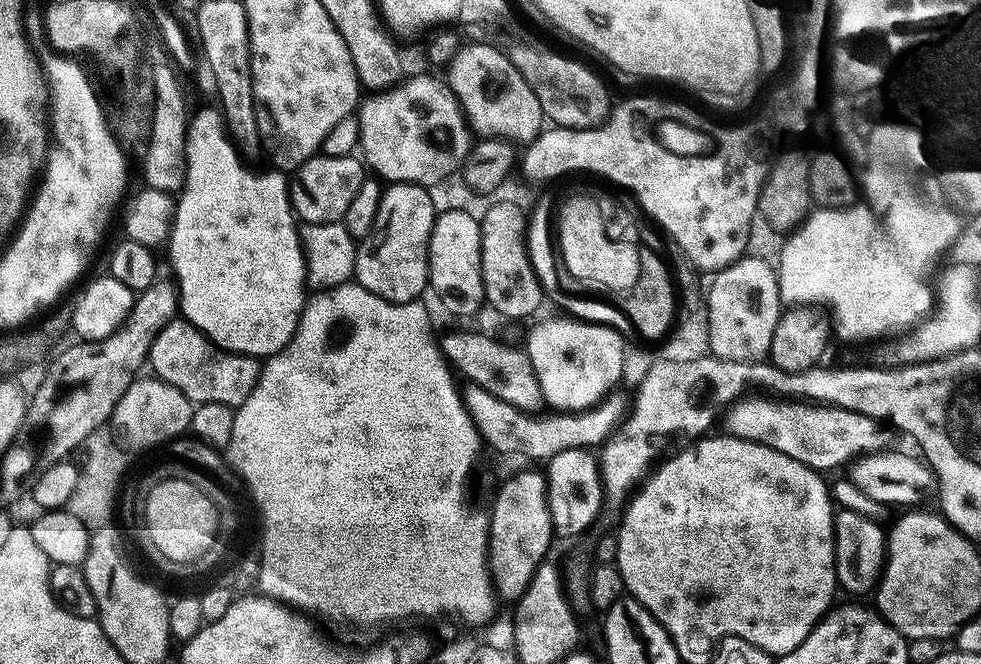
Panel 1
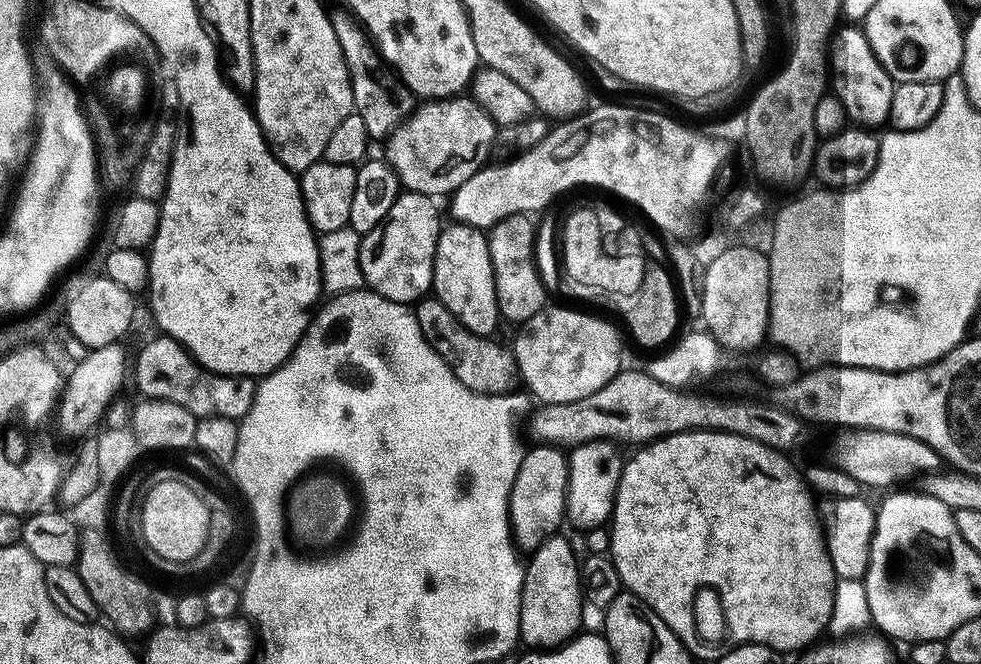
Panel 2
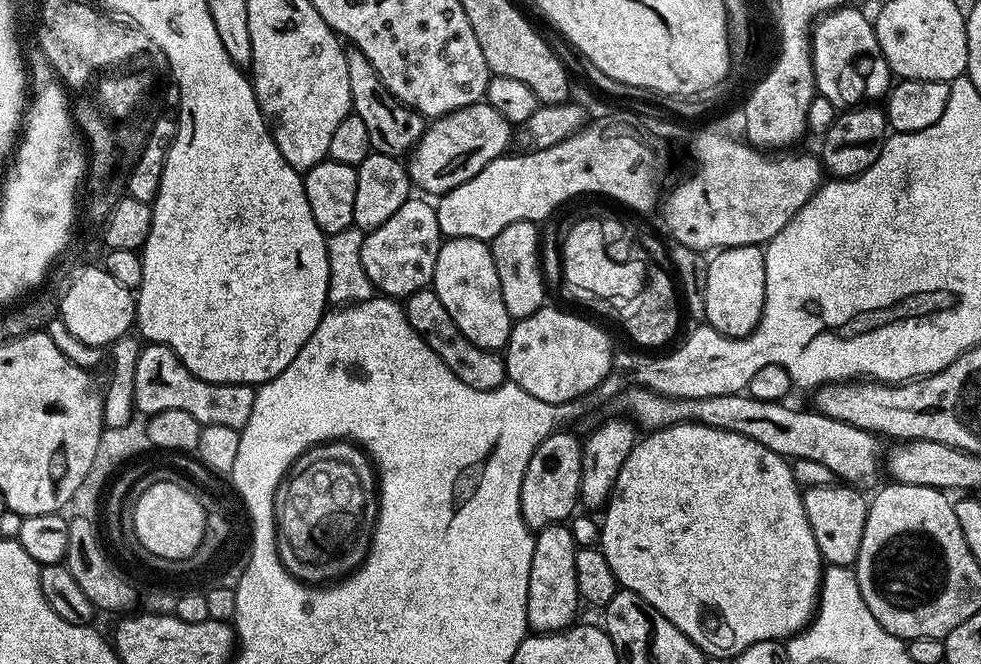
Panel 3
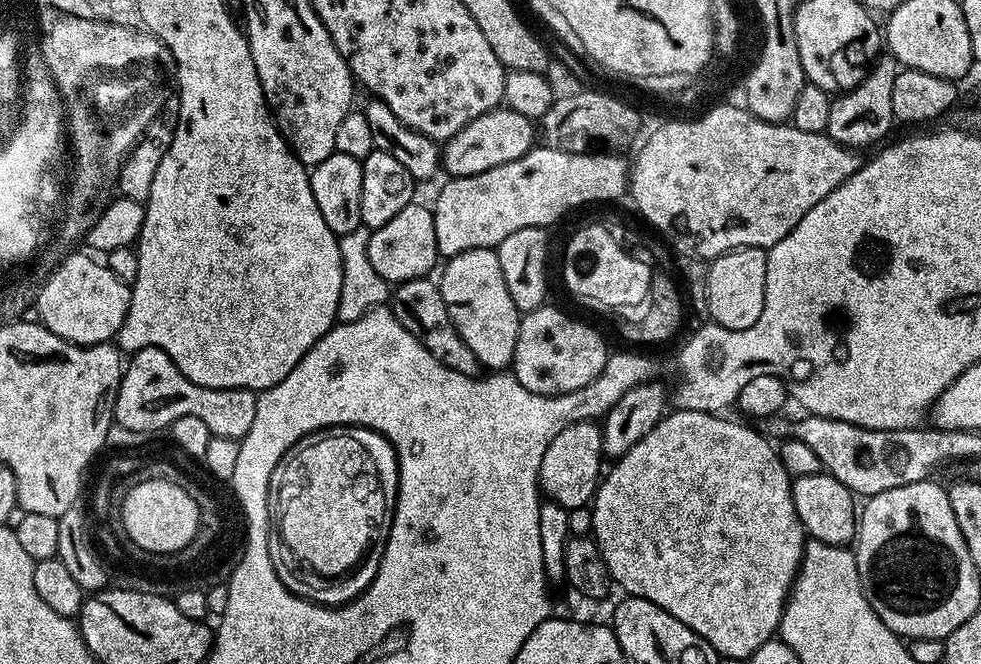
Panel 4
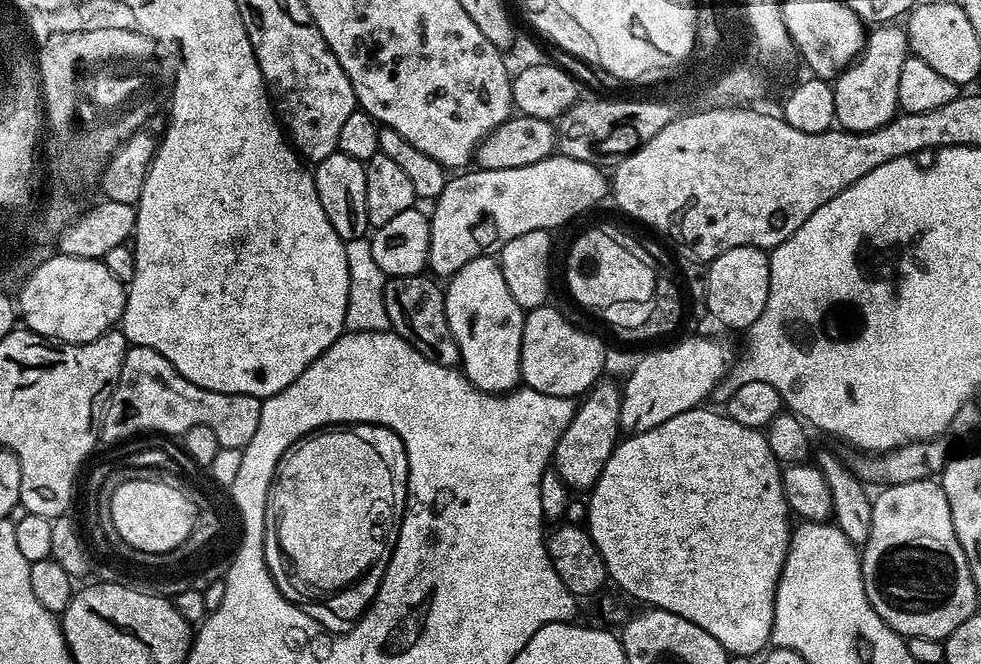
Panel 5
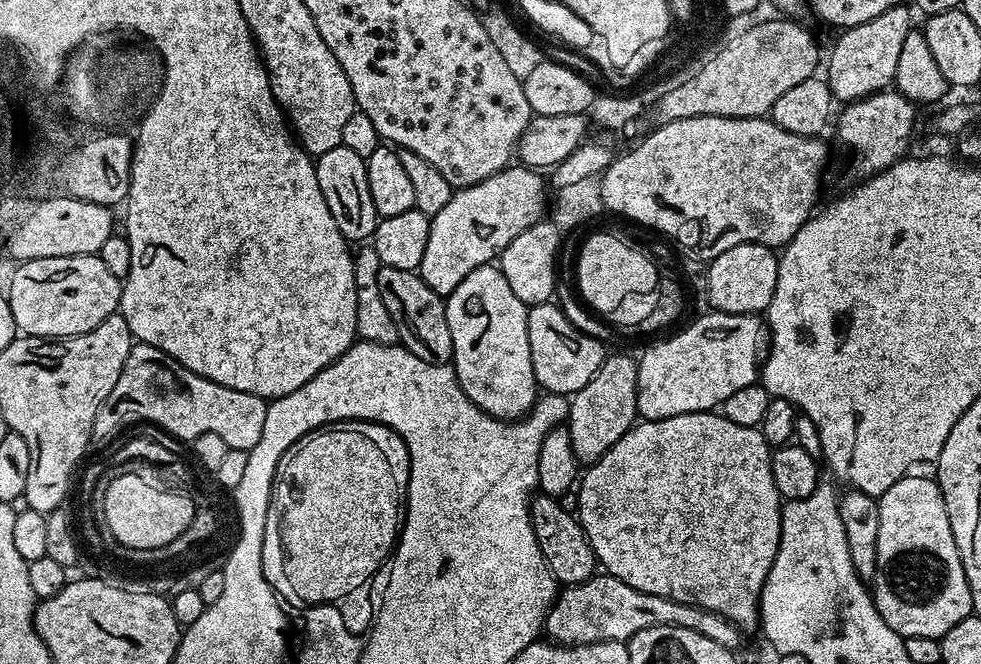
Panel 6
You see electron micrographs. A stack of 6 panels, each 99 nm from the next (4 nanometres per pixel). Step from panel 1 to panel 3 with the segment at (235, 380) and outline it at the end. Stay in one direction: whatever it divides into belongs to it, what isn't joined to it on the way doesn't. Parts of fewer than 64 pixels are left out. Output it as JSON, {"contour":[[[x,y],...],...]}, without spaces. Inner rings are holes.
{"contour":[[[145,343],[139,349],[136,369],[132,372],[132,399],[137,413],[156,416],[166,410],[186,410],[202,426],[217,424],[231,428],[248,425],[250,410],[254,410],[256,388],[251,384],[211,384],[198,378],[164,344]]]}

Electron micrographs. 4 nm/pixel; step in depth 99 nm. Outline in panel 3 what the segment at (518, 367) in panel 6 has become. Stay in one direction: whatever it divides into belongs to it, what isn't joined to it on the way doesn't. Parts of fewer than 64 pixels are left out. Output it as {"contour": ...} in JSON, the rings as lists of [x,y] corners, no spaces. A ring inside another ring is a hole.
{"contour":[[[445,239],[438,250],[438,262],[434,262],[430,287],[436,293],[438,302],[446,306],[446,314],[450,314],[454,326],[458,326],[470,343],[485,348],[487,352],[499,353],[507,349],[514,321],[506,310],[506,302],[502,302],[498,270],[494,266],[492,249],[485,241]]]}

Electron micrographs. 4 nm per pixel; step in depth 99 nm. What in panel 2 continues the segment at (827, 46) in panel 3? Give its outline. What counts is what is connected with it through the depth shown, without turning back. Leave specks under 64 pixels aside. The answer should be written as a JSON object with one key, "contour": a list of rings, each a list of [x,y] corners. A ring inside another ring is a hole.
{"contour":[[[846,28],[841,33],[840,31],[837,33],[830,66],[835,76],[837,74],[832,80],[837,87],[834,92],[843,104],[847,117],[864,128],[875,128],[874,126],[880,125],[883,127],[888,121],[896,83],[878,62],[871,41],[864,36],[863,29]]]}

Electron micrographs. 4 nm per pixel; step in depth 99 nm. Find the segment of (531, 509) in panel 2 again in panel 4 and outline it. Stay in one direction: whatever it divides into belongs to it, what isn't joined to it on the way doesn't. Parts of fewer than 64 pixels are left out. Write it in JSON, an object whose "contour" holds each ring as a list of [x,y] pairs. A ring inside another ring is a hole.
{"contour":[[[591,420],[574,422],[566,426],[566,430],[550,442],[550,446],[546,446],[546,454],[542,454],[538,488],[547,499],[569,510],[591,505],[602,479],[600,460],[604,447],[600,430],[601,425]]]}

